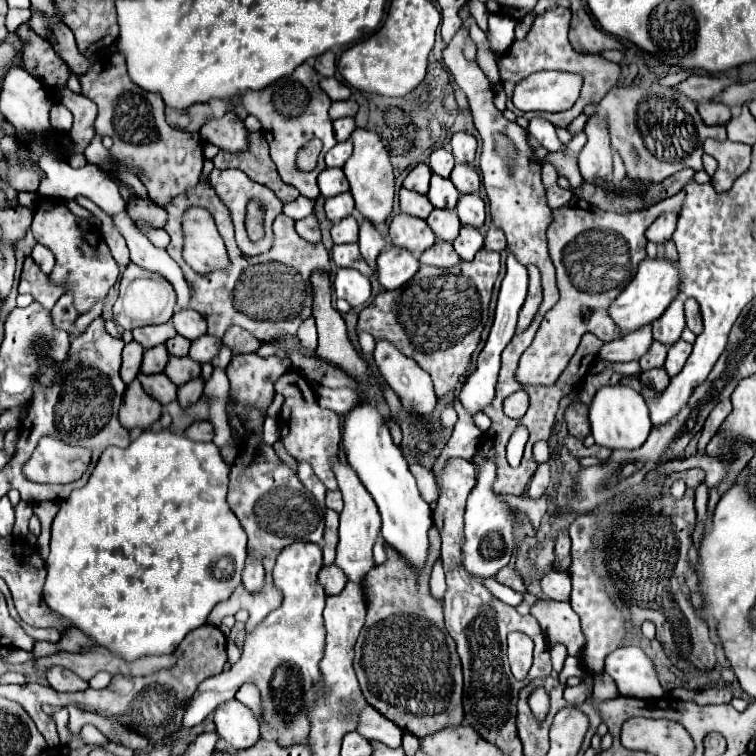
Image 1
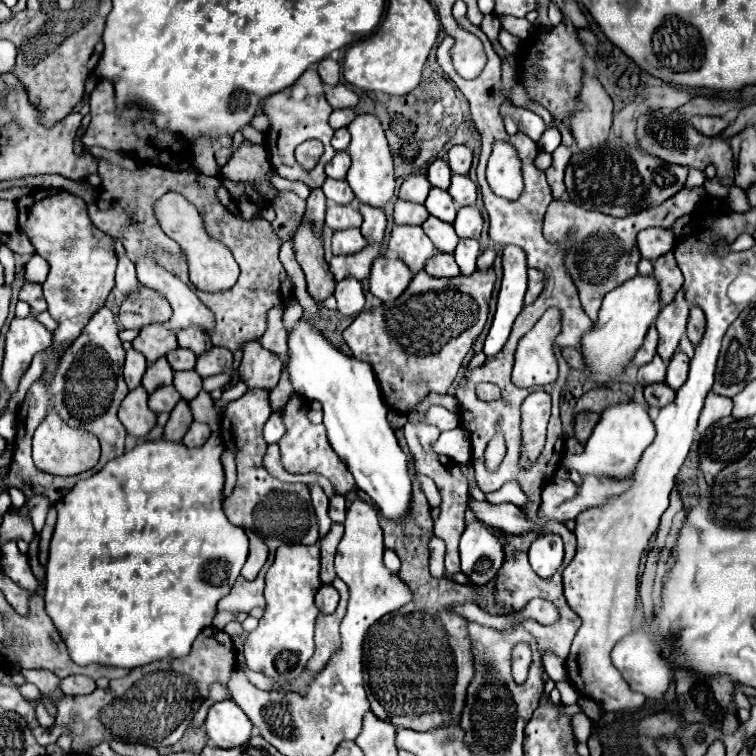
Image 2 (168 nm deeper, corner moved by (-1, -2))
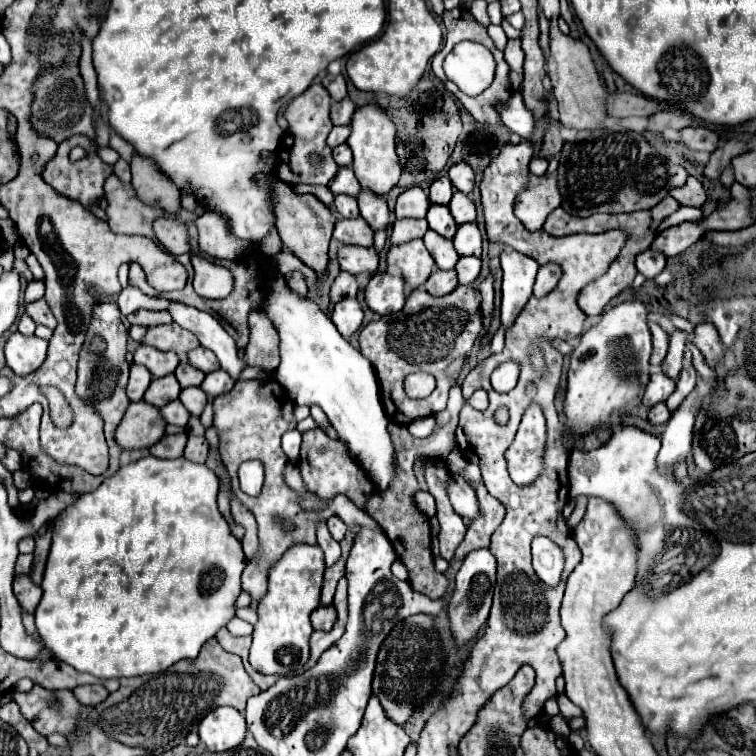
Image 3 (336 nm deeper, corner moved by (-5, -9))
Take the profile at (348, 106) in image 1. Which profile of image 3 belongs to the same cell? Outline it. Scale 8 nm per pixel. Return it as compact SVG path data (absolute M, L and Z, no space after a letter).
M334 126L330 136L328 136L328 146L334 148L334 146L340 146L346 142L346 138L350 136L350 126Z

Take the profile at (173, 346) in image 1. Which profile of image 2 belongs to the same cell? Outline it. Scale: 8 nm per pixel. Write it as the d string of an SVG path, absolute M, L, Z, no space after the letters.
M178 347L178 349L172 351L172 353L168 353L166 359L168 359L168 363L170 363L170 367L172 367L174 371L190 371L190 369L194 369L194 365L196 365L196 355L194 355L192 351L182 349L182 347Z

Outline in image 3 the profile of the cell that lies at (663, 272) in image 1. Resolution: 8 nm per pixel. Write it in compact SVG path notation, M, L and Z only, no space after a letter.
M628 300L608 308L602 314L602 320L582 334L570 358L564 402L564 414L570 424L570 440L626 412L626 406L640 398L650 376L650 352L652 336L648 330L648 308L640 300Z

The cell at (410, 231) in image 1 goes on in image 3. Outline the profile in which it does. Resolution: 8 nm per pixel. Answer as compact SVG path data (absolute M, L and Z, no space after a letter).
M416 238L412 242L392 246L388 250L388 266L398 268L402 278L406 280L408 290L414 290L428 280L428 276L434 268L434 262L432 262L424 242Z

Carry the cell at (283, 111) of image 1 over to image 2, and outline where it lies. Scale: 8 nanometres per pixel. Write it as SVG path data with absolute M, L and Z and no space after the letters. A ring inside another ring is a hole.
M314 69L304 71L304 75L288 89L270 95L268 99L264 99L264 113L270 117L272 125L268 129L268 143L266 149L272 155L272 167L274 171L284 177L284 179L298 179L302 183L306 183L310 189L322 187L322 183L326 181L325 167L326 163L330 163L330 159L336 155L334 147L330 145L330 139L334 135L334 129L328 125L328 117L332 113L332 107L328 105L326 97L324 97L324 83L320 79L320 75ZM308 139L318 139L324 143L323 157L318 161L318 165L312 171L306 171L296 159L294 159L294 149L308 141Z

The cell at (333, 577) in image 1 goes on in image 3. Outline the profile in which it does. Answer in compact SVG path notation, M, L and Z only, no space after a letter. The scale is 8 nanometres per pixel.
M332 604L330 606L318 606L312 612L314 630L332 630L334 622L336 622L336 608Z

